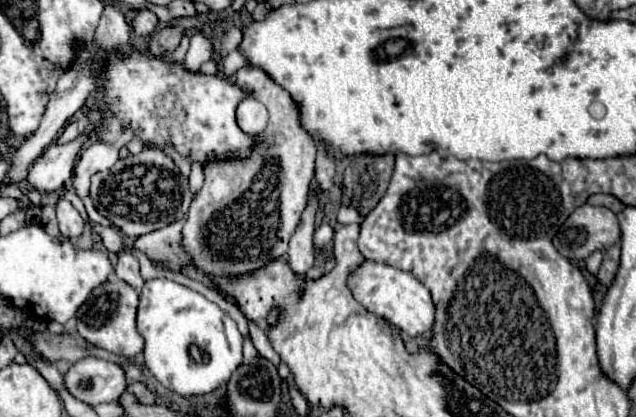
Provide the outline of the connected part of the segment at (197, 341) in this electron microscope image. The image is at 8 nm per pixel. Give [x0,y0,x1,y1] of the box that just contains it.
[137,278,243,396]

